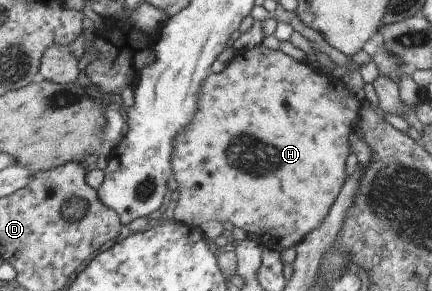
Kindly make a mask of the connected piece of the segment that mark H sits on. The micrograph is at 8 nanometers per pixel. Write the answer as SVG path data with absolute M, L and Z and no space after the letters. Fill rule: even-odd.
M258 44L251 49L239 50L235 57L226 63L225 69L219 73L209 73L207 79L199 87L199 99L197 99L197 111L191 123L187 127L181 127L175 135L171 147L171 171L173 180L177 182L177 202L173 211L173 220L187 226L200 226L201 223L214 220L220 224L229 221L235 228L256 235L256 240L267 250L282 252L285 249L295 247L311 231L320 227L327 213L329 213L333 201L335 201L346 173L344 171L346 158L349 155L349 133L357 124L360 101L355 95L345 89L340 80L318 72L306 62L296 61L293 57L281 53L279 50L267 49Z

